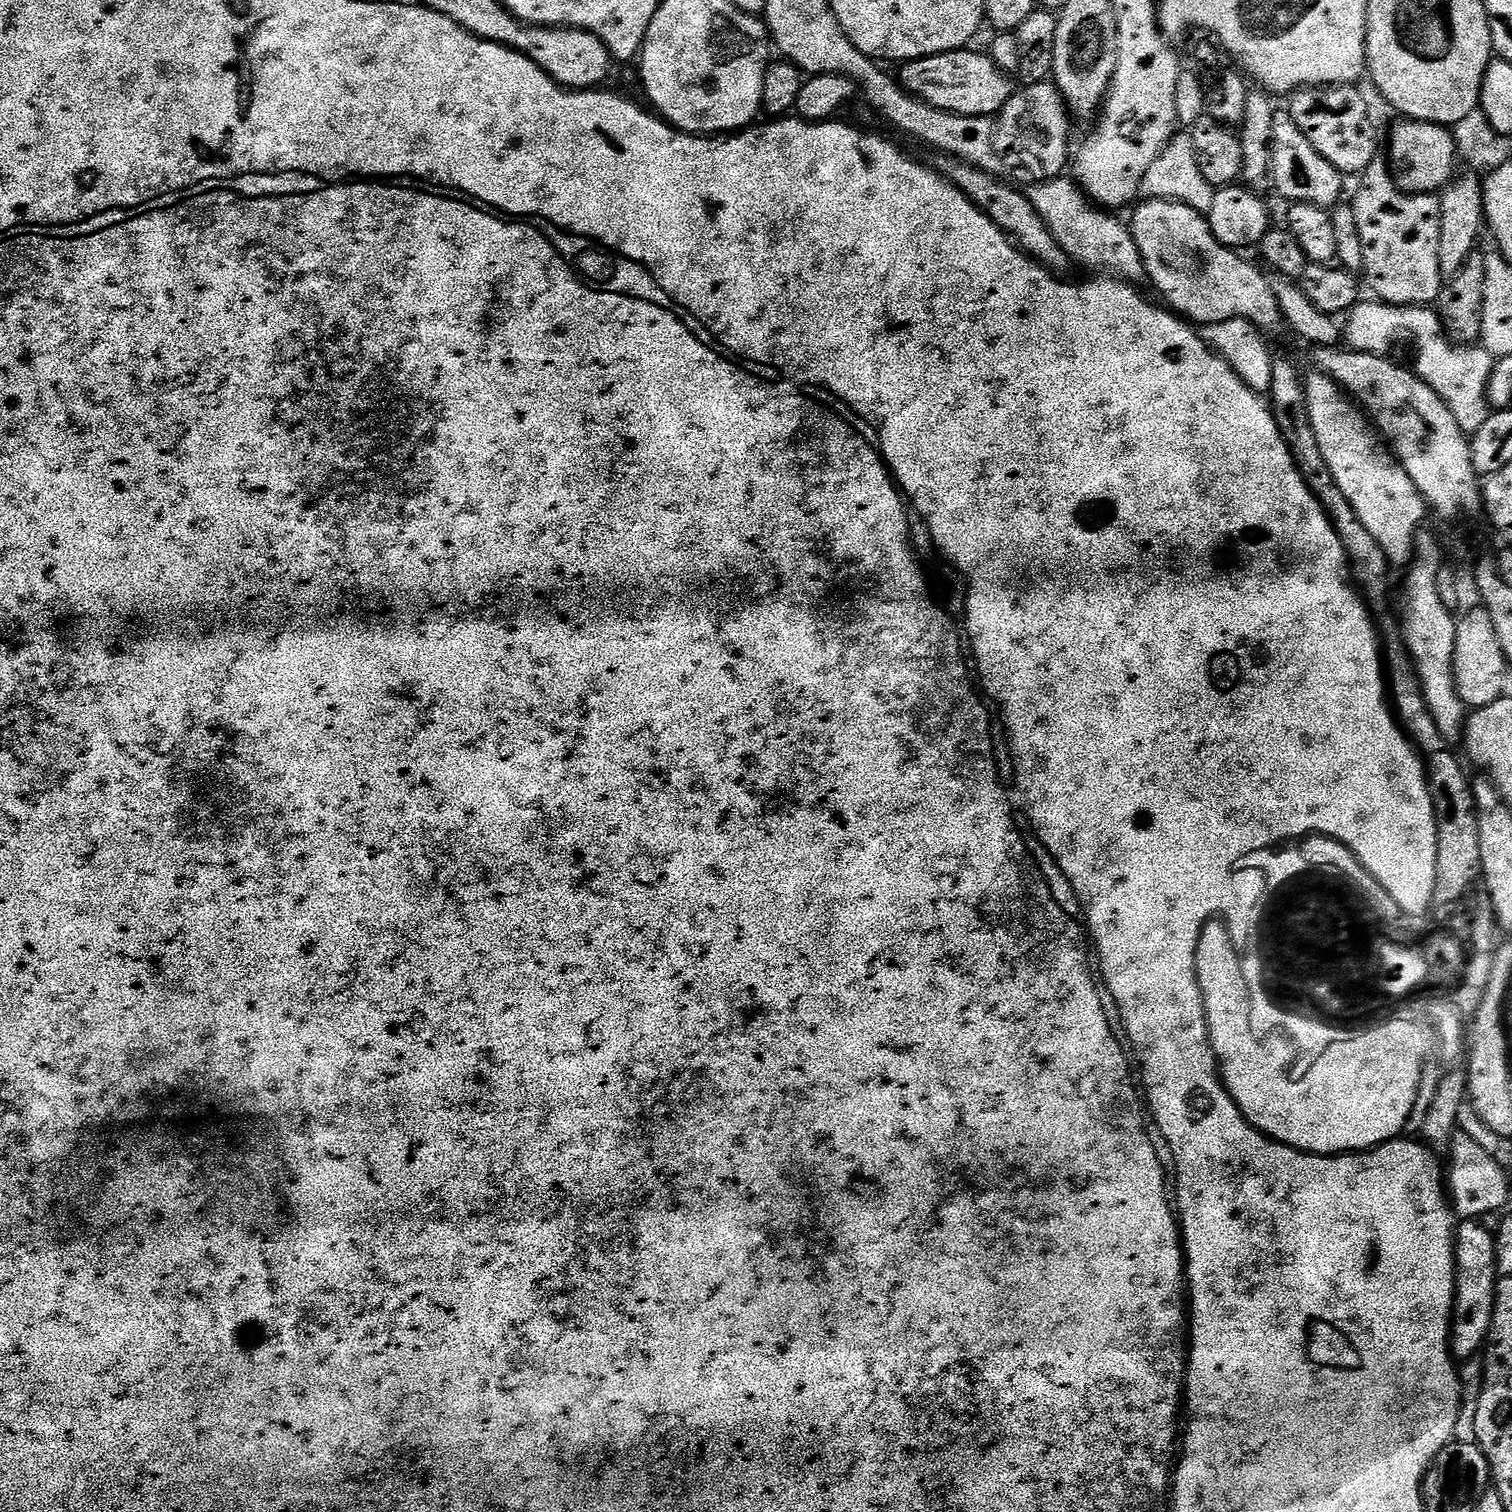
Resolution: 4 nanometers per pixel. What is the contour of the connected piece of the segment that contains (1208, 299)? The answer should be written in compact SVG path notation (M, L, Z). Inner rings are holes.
M1151 198L1141 199L1131 212L1132 237L1142 254L1147 279L1168 299L1171 311L1200 326L1242 318L1264 334L1282 328L1272 280L1243 260L1243 255L1223 245L1211 232L1205 213L1179 200Z

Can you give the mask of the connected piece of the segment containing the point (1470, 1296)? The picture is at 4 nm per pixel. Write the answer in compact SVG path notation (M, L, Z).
M1479 1219L1463 1220L1456 1229L1456 1276L1455 1306L1452 1309L1451 1334L1449 1347L1453 1357L1459 1361L1468 1360L1477 1355L1487 1343L1490 1326L1493 1322L1497 1292L1497 1252L1495 1233L1488 1230Z

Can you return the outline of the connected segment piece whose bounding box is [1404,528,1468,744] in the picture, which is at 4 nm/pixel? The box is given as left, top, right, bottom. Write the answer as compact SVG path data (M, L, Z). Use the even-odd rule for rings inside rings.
M1427 530L1418 534L1418 551L1413 561L1408 586L1408 608L1404 621L1404 642L1411 656L1414 671L1423 686L1427 708L1438 726L1439 733L1449 744L1463 739L1463 728L1467 723L1468 707L1457 692L1454 682L1454 645L1457 637L1456 616L1442 602L1438 592L1438 574L1444 563L1444 552L1439 539Z

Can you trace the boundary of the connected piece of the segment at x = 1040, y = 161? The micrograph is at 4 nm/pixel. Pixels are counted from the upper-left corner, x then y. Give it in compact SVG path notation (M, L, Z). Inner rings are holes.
M1055 83L1024 84L1017 87L1011 98L1002 106L1002 110L995 117L996 146L1001 153L1013 156L1020 163L1020 168L1029 176L1029 181L1054 180L1065 175L1070 164L1070 148L1068 152L1068 120L1070 113L1064 103L1064 95L1056 89Z

